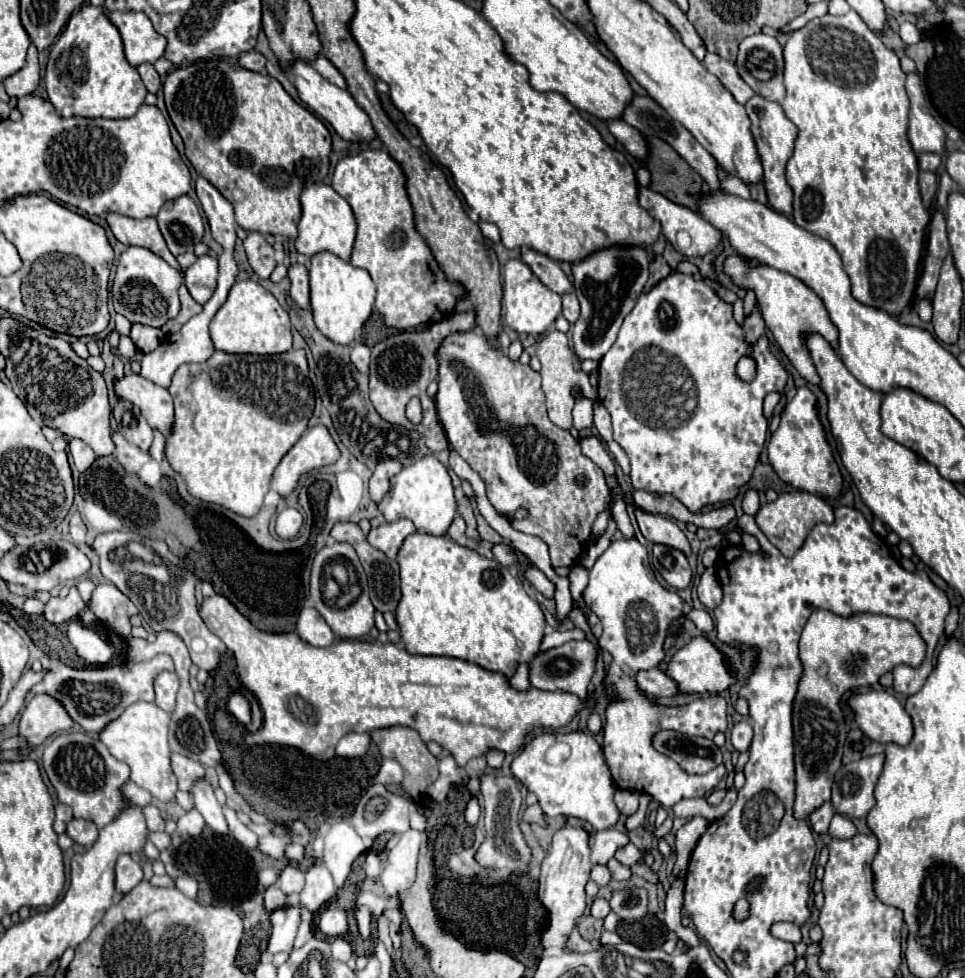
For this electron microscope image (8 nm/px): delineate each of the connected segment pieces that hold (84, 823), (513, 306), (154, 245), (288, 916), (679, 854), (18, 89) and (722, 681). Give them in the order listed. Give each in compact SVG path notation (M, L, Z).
M74 818L70 824L68 824L68 830L66 834L76 842L76 844L82 844L86 848L90 848L96 838L98 838L98 828L94 822L90 820L84 820L84 818Z
M510 260L502 268L502 276L502 310L506 325L512 330L516 330L518 334L534 334L534 336L544 334L554 324L558 314L562 312L562 298L560 298L560 294L556 294L550 288L546 288L532 274L528 264L524 264L522 260Z
M108 214L106 220L108 220L108 226L118 242L122 242L126 246L148 248L150 252L162 256L172 268L176 268L178 272L184 272L182 266L178 264L178 260L168 250L164 238L162 238L162 232L158 230L158 224L154 218L134 220L134 218L128 218L122 214Z
M294 906L288 908L278 908L276 912L270 914L270 922L272 922L272 934L268 940L268 948L266 952L276 954L276 952L290 952L292 950L292 938L294 938L294 926L298 926L298 916L296 916L296 908L294 912L290 910Z
M694 816L676 832L676 864L672 870L674 878L686 876L690 854L692 854L696 842L700 840L700 836L706 832L706 828L708 828L708 820L702 816Z
M30 44L26 66L20 72L6 78L4 88L6 88L8 96L22 98L22 96L28 96L28 94L32 94L36 90L38 80L40 80L40 68L38 68L38 58L36 58L36 46Z
M704 636L692 638L686 646L682 646L668 662L666 674L676 682L680 694L718 694L728 690L734 682L732 672L728 672L724 664L724 656Z

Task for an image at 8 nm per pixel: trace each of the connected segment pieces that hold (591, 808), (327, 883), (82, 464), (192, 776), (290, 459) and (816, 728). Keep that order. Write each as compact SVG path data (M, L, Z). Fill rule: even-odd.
M542 732L534 740L530 740L512 760L512 774L526 786L526 790L538 796L538 802L546 816L574 816L586 820L594 826L596 832L610 830L616 826L620 818L620 810L614 804L614 782L612 774L604 762L604 754L600 744L592 734L570 732L570 734L554 734ZM564 742L570 746L570 754L562 758L562 762L550 764L546 762L546 752L552 744Z
M322 864L310 866L306 872L306 886L300 892L300 906L308 912L316 914L320 908L324 908L328 902L336 898L336 884L332 880L332 874Z
M72 440L72 442L70 442L70 452L72 452L74 464L76 464L76 468L78 468L80 472L86 472L86 470L92 466L92 462L98 458L98 456L94 454L94 450L88 448L82 440Z
M172 754L172 770L178 778L178 788L184 792L192 792L192 786L198 780L206 778L206 770L200 762L188 760L186 756L180 756L180 754Z
M314 426L308 428L306 434L290 448L290 452L282 458L278 464L274 476L272 476L272 490L276 490L282 496L288 496L296 490L298 480L302 474L330 466L340 458L340 450L330 436L326 426Z
M816 608L810 614L800 638L804 676L794 700L794 818L806 820L816 808L830 800L832 780L842 764L846 740L846 720L840 708L840 696L850 688L876 684L882 674L894 670L898 664L920 666L924 654L926 644L908 620L878 614L852 614L850 618L844 618L822 608Z

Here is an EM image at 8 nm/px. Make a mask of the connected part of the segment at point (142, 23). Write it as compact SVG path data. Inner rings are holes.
M114 10L106 16L118 28L124 42L126 60L132 66L140 66L142 62L154 64L164 54L166 40L152 28L152 22L148 16L144 16L144 12Z

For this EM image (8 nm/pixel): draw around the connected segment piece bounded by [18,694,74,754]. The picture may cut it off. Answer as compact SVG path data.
M36 694L24 708L18 724L18 734L26 740L26 746L20 748L20 754L28 754L30 750L38 748L48 736L66 732L72 728L72 718L56 700L50 696Z

